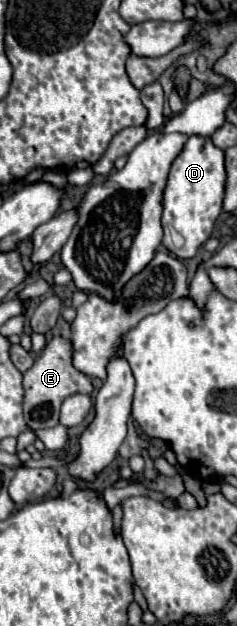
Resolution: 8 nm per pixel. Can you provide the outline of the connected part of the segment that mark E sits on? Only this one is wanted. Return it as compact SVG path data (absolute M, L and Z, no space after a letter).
M54 337L44 347L44 351L36 357L34 365L22 375L22 385L24 385L24 419L32 431L56 427L60 405L66 397L74 393L84 395L92 393L90 379L72 367L72 347L68 347L68 341L62 337Z

